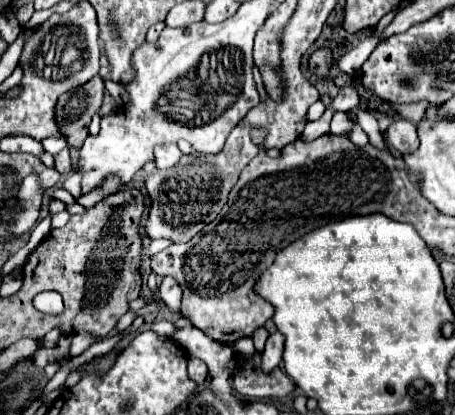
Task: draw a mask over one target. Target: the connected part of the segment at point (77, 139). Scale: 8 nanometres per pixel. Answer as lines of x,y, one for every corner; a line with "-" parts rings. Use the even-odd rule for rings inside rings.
95,76
83,88
75,88
73,92
65,92
59,96
55,106
55,120
59,132
65,136
71,148
81,148
85,136
89,134
89,122
95,112
99,112
103,104
103,80

